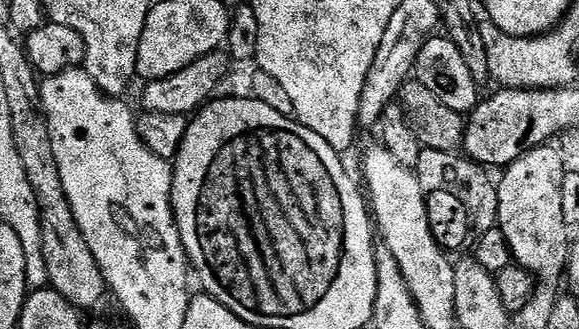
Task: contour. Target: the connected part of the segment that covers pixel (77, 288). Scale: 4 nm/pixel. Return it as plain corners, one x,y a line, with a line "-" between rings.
43,212
40,215
42,226
42,254
48,267
49,286
78,311
93,309
107,294
104,278
94,262
92,254
74,223
71,212

